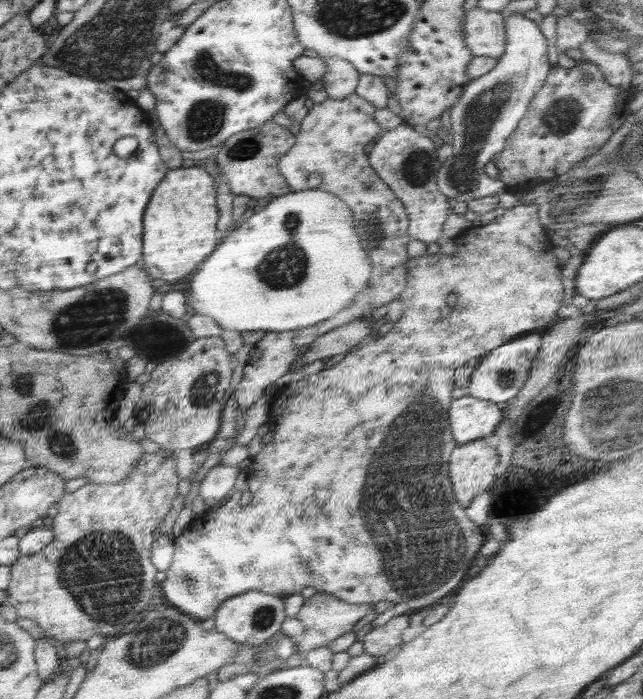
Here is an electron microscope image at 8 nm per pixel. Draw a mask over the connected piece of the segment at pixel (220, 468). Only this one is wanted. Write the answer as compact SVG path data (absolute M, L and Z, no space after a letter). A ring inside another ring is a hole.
M221 463L212 467L200 482L198 496L205 500L208 506L219 503L233 491L239 472L238 467Z

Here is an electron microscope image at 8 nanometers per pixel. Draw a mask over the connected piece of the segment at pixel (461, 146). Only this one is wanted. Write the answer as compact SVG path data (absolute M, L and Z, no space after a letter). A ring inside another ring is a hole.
M524 13L510 14L505 18L505 37L506 49L498 58L496 67L470 82L470 85L462 92L459 102L450 110L450 123L454 132L453 154L441 163L436 185L444 196L449 199L454 198L456 202L481 199L505 191L504 183L498 179L493 180L485 174L485 166L492 161L494 154L504 150L506 139L516 130L518 123L527 112L531 98L534 98L536 92L544 85L551 70L548 59L548 40L536 25L536 21L528 19Z

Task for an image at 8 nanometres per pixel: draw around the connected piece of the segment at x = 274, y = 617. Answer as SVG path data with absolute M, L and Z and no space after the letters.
M252 590L225 601L214 613L214 629L243 645L243 650L272 638L286 619L284 601L278 595Z

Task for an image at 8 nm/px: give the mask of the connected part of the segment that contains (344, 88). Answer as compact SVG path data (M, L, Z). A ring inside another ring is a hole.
M340 58L322 59L326 73L319 81L328 97L342 99L355 92L359 82L359 73L351 63Z

